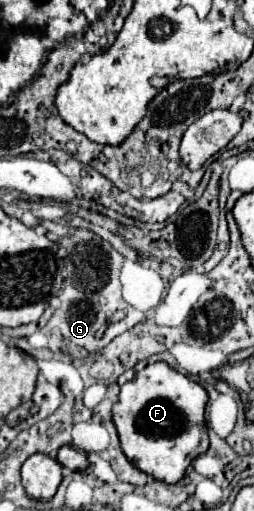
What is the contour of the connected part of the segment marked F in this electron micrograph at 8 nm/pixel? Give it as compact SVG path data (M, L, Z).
M166 362L148 364L144 370L136 372L136 376L122 386L120 398L112 410L120 444L128 460L148 476L176 484L192 460L208 450L204 420L206 402L206 390Z

